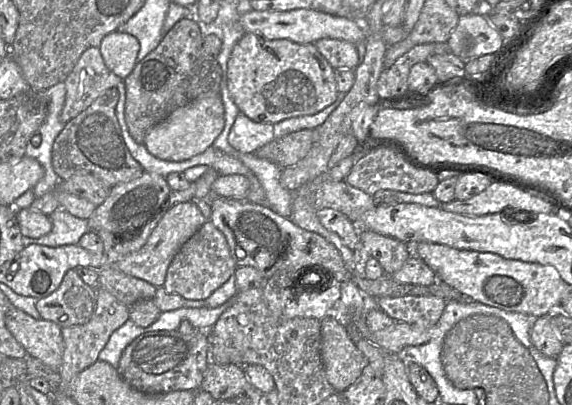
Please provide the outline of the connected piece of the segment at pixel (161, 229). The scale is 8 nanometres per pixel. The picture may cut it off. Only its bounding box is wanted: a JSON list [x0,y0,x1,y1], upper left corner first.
[116,202,207,288]

